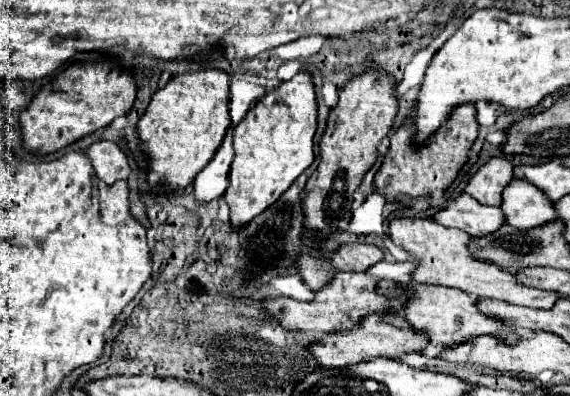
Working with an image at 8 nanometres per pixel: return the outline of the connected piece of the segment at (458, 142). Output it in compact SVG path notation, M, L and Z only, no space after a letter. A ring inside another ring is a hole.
M462 103L458 105L446 123L442 123L442 129L438 133L432 133L428 141L422 145L414 143L414 117L408 117L392 135L390 135L390 151L384 157L384 163L380 171L374 177L374 183L378 191L386 199L400 199L402 195L418 197L418 195L432 195L432 191L440 189L444 191L456 177L456 173L462 169L462 165L468 159L468 151L478 137L478 121L476 121L476 107L474 103Z

